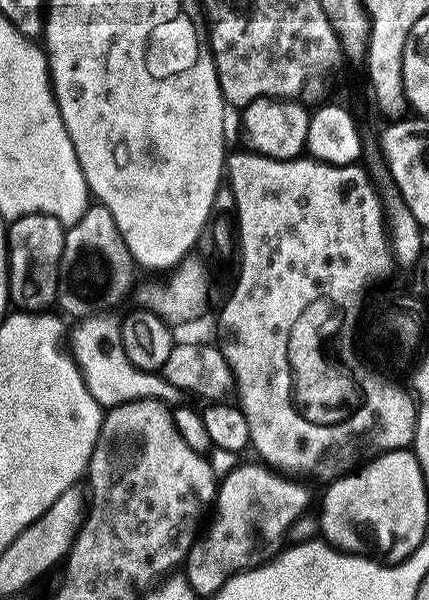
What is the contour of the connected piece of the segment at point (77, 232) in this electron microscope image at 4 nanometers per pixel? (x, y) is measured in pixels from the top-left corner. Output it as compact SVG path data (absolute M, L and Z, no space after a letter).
M91 204L85 215L66 231L60 282L61 312L71 313L71 318L81 319L109 310L106 308L123 295L134 275L134 269L134 256L128 251L122 232L116 227L116 219L112 219L105 205Z

